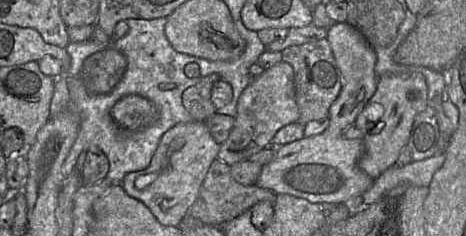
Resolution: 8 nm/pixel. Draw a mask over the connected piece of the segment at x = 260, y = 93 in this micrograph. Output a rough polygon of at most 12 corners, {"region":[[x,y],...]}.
{"region":[[281,61],[242,92],[218,157],[230,166],[298,121],[294,70]]}

